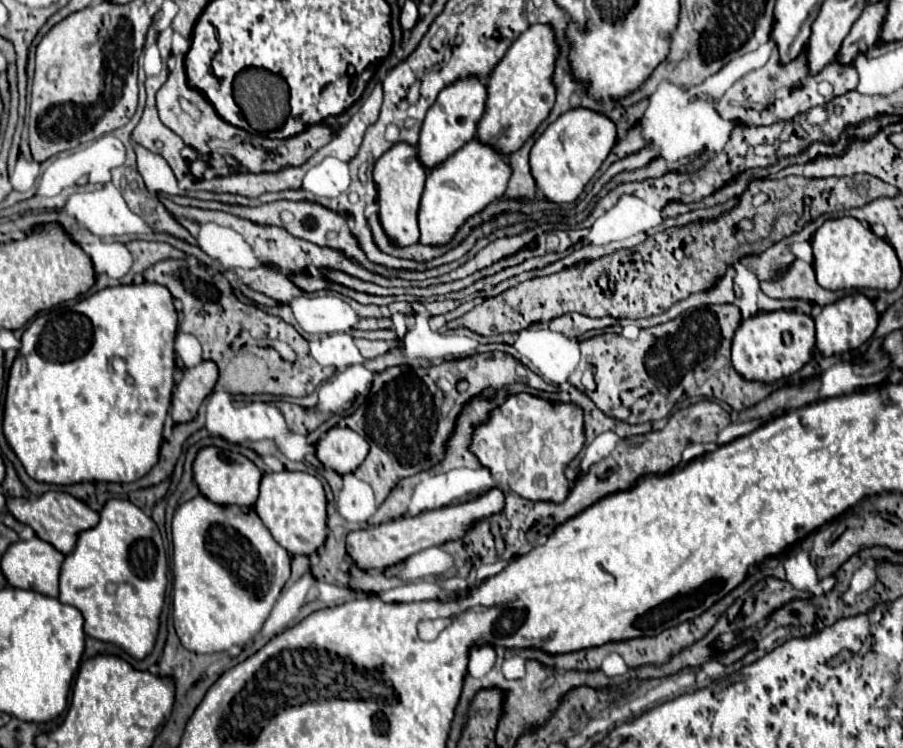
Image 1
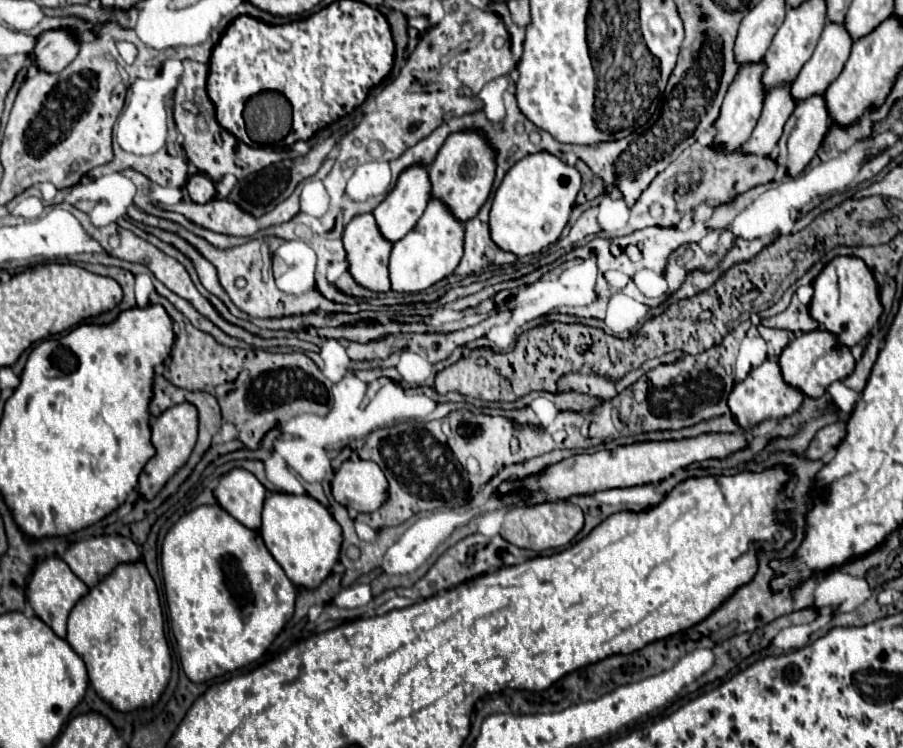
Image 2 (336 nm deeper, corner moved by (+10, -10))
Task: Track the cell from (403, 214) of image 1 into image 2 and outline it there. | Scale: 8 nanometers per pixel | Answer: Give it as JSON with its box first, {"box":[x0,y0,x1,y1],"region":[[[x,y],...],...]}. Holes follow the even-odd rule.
{"box":[344,213,392,293],"region":[[[372,213],[366,215],[358,215],[354,217],[346,231],[344,231],[344,249],[346,249],[346,261],[348,261],[348,271],[354,277],[354,281],[364,287],[370,289],[374,293],[386,293],[390,291],[390,279],[388,279],[388,257],[390,257],[390,249],[392,245],[380,235],[378,225],[372,217]]]}

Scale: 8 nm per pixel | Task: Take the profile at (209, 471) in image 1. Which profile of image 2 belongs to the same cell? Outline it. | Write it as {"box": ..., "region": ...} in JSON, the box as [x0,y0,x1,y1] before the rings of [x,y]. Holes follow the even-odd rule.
{"box":[214,469,266,531],"region":[[[232,469],[222,477],[214,491],[222,509],[226,509],[244,527],[258,531],[266,497],[266,487],[246,469]]]}

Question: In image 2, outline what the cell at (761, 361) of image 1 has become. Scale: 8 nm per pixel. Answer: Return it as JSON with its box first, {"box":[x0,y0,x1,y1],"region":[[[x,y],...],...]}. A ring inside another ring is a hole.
{"box":[728,359,804,431],"region":[[[766,359],[760,367],[752,369],[750,375],[742,383],[734,385],[734,389],[728,397],[728,407],[732,411],[734,421],[744,431],[748,431],[748,429],[752,429],[752,427],[756,427],[768,419],[784,419],[784,417],[794,415],[800,409],[802,401],[804,401],[804,395],[798,389],[784,383],[778,363]]]}

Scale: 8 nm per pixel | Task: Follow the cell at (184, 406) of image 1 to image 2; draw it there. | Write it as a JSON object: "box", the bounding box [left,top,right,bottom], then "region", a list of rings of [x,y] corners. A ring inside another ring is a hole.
{"box":[140,403,198,501],"region":[[[190,403],[174,405],[168,411],[164,411],[160,417],[152,423],[152,445],[154,445],[154,457],[146,463],[144,471],[140,473],[140,497],[146,501],[152,501],[158,491],[166,485],[166,481],[188,461],[194,443],[198,435],[198,411]]]}

